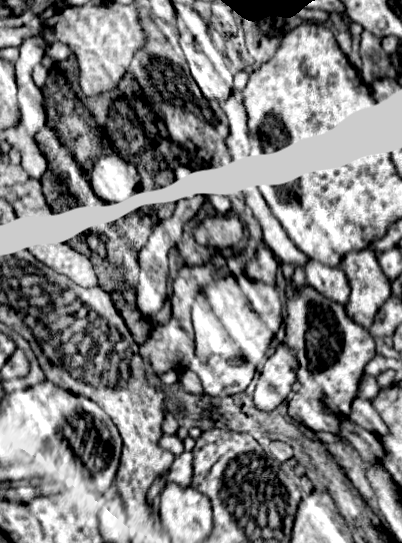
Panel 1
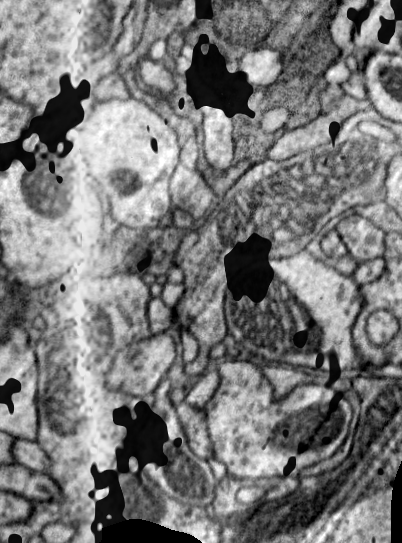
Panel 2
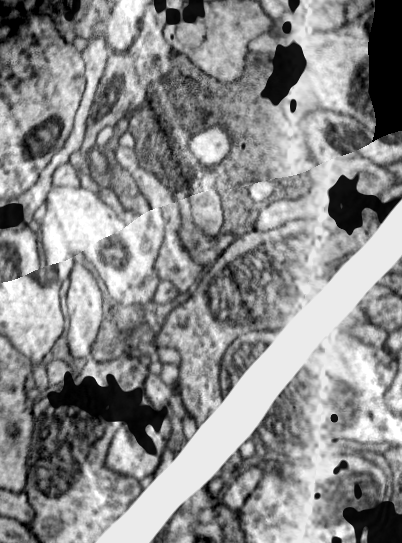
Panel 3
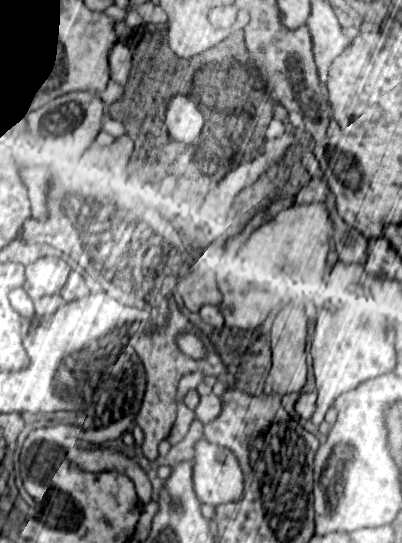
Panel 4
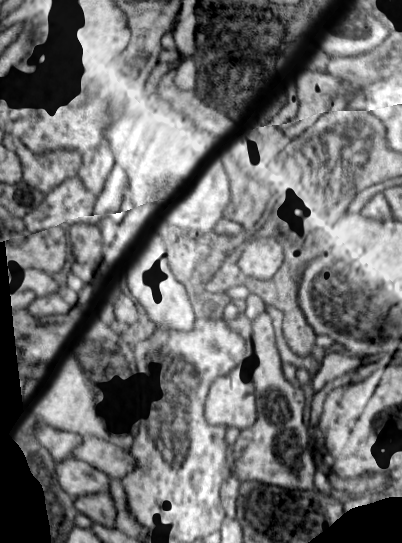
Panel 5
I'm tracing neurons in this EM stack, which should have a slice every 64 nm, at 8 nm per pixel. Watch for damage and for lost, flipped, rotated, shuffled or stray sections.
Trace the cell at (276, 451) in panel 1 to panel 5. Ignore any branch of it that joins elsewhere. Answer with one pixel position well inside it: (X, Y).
(125, 309)

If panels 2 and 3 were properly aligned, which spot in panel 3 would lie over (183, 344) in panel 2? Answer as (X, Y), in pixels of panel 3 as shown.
(183, 419)

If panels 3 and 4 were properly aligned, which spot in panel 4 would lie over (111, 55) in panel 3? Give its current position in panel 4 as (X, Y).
(301, 43)

